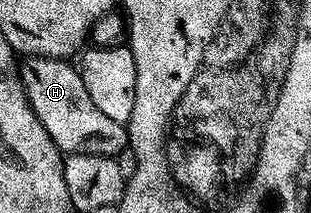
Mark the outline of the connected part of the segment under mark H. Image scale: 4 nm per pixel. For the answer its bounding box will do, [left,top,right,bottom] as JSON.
[18,54,128,158]

